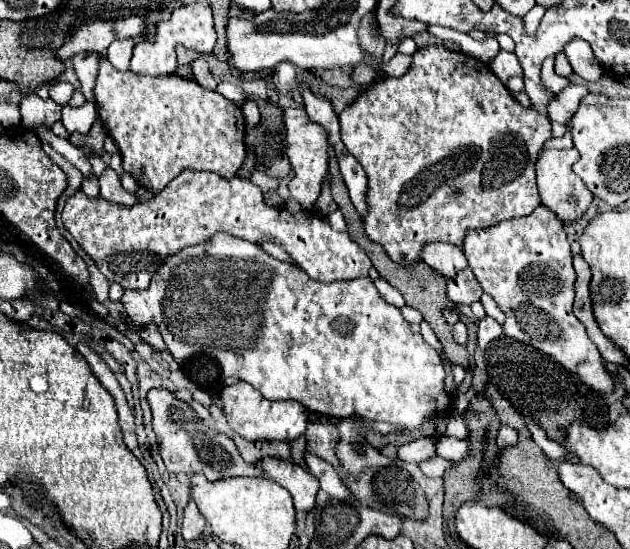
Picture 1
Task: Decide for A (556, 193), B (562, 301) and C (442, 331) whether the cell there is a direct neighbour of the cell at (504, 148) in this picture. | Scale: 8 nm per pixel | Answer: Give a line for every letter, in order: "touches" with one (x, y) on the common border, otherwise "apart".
A: touches (535, 176)
B: touches (497, 224)
C: touches (383, 247)

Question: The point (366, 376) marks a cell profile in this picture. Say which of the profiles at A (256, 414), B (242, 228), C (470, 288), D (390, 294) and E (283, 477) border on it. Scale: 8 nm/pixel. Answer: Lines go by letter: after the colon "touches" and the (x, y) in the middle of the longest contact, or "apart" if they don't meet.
A: touches (274, 400)
B: touches (191, 245)
C: apart
D: touches (383, 298)
E: apart

